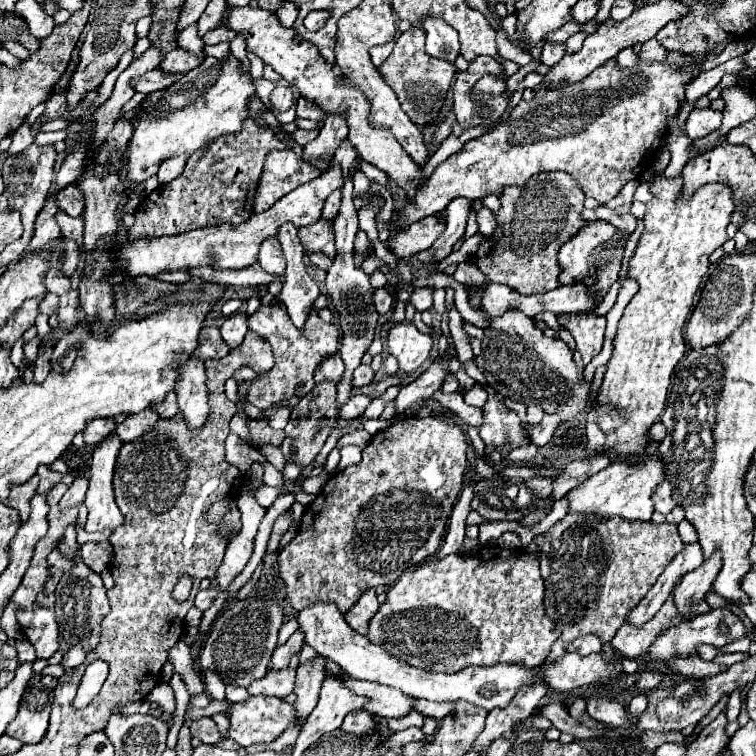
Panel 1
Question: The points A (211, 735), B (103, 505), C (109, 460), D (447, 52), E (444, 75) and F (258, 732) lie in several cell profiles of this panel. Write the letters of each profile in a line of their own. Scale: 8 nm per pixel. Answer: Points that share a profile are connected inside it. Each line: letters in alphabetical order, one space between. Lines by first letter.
A
B C
D
E
F

